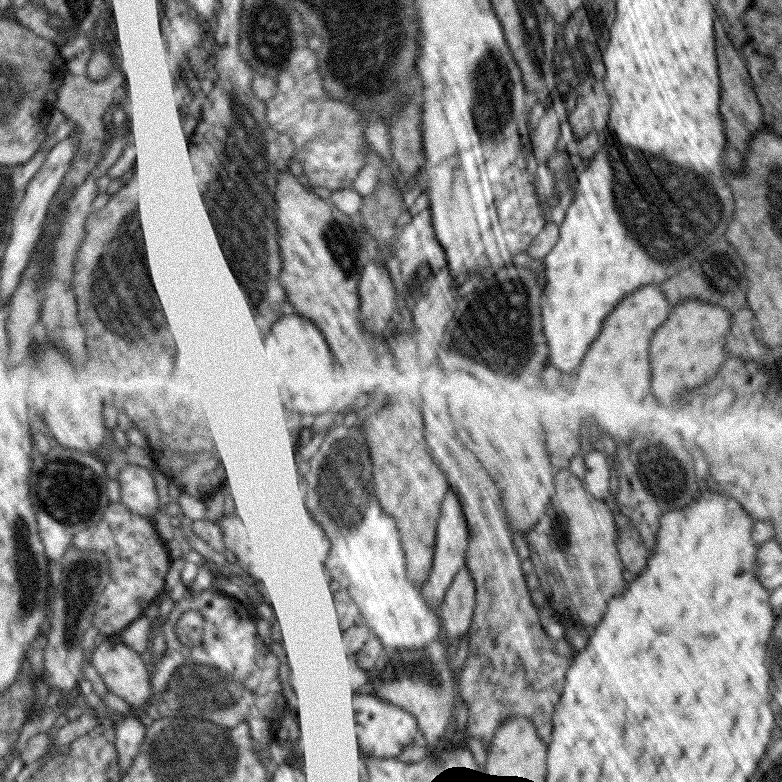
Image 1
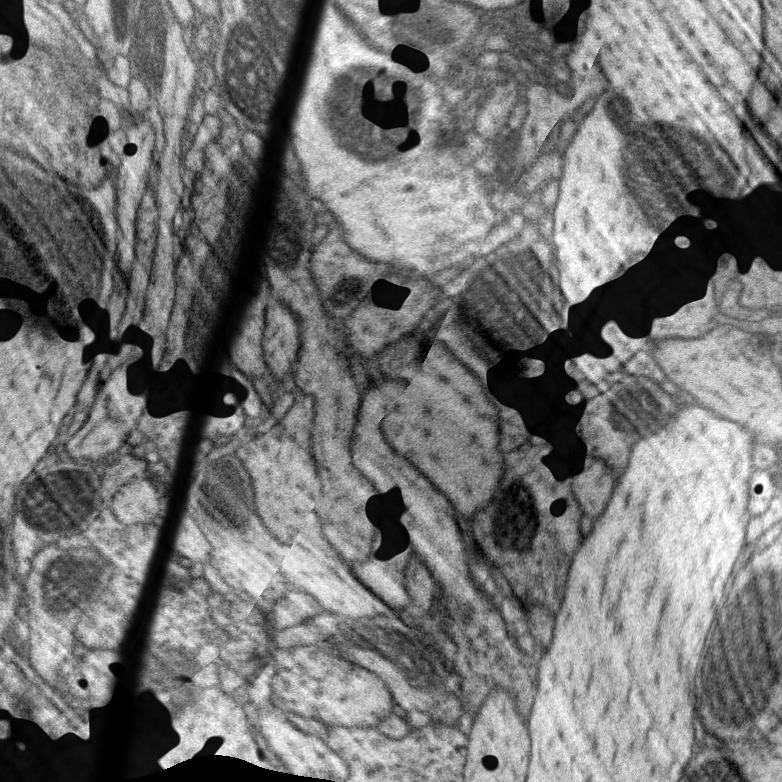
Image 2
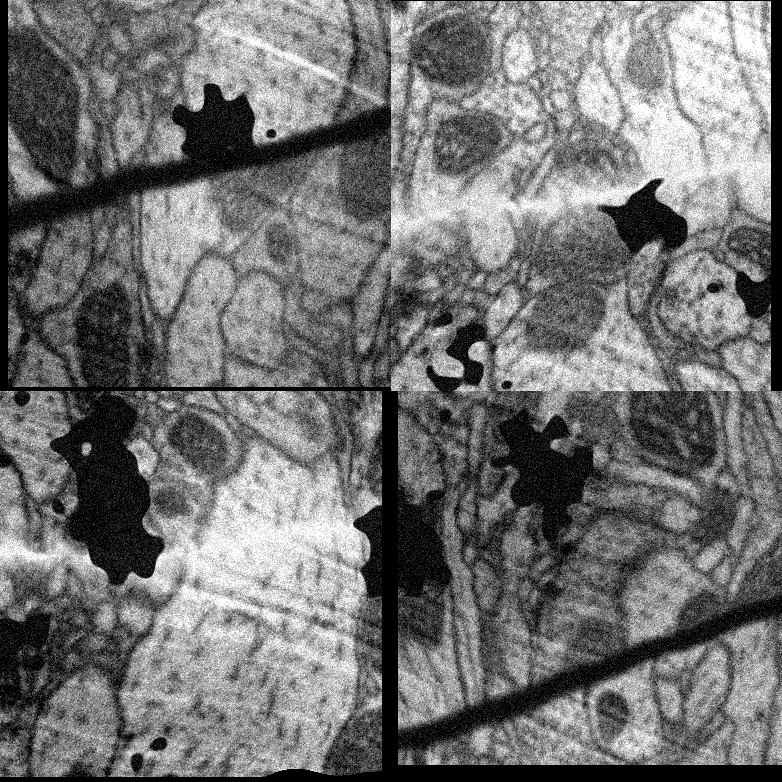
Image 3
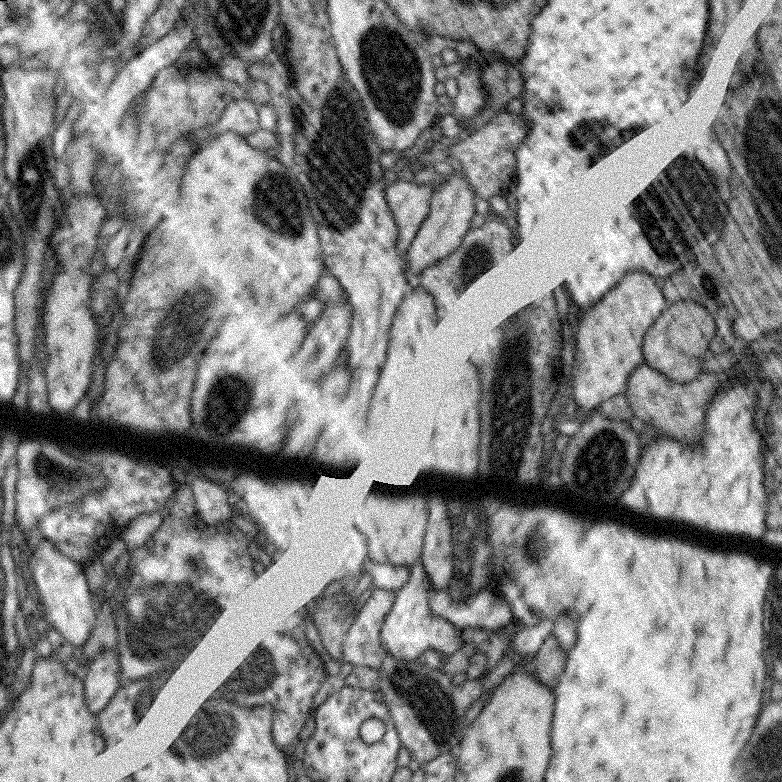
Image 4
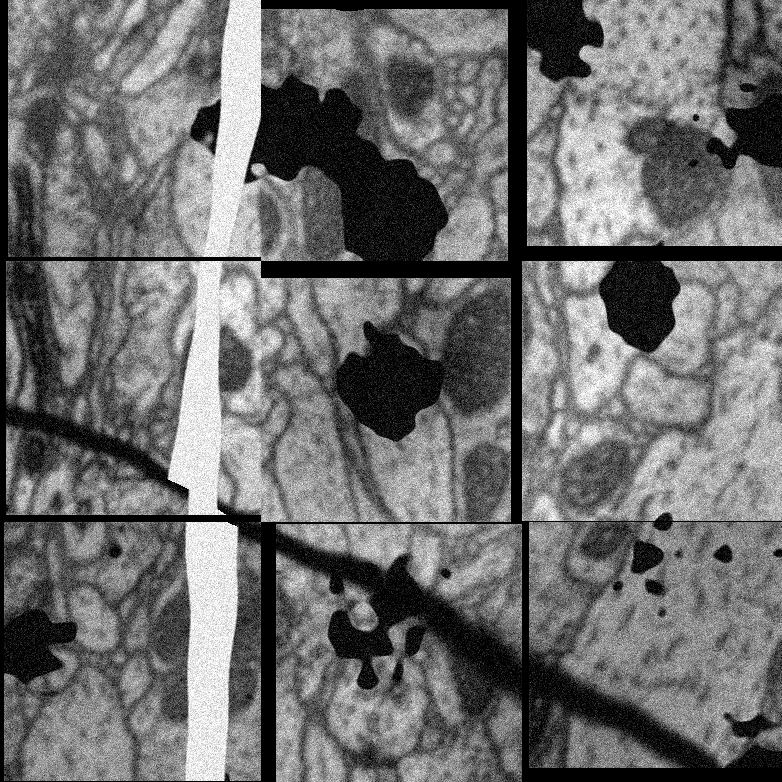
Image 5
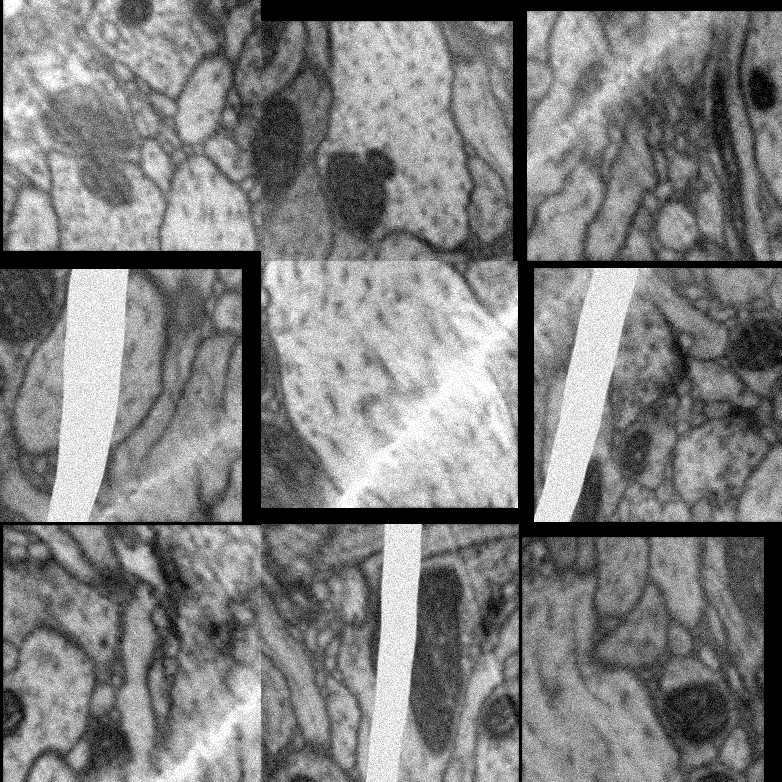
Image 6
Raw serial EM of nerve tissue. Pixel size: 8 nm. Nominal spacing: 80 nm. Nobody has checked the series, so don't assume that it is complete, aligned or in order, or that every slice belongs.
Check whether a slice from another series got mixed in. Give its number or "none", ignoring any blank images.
none

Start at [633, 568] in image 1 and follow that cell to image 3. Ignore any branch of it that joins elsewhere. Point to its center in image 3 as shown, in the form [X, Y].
[172, 510]

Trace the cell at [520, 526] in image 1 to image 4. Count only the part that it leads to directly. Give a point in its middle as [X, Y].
[436, 444]

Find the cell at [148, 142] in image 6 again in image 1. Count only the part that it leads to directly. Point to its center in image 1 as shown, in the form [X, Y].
[129, 732]

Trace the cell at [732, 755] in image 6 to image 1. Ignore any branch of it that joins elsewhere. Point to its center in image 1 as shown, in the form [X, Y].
[596, 471]

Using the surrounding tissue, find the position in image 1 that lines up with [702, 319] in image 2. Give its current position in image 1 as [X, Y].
[709, 350]

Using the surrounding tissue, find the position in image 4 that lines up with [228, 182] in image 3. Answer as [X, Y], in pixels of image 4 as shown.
[653, 230]

